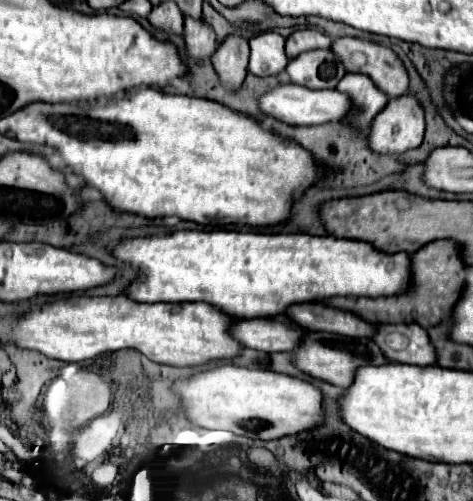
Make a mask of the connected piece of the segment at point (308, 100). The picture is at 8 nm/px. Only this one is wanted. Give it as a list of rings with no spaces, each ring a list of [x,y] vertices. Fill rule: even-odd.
[[[281,84],[267,94],[261,96],[259,108],[263,114],[273,116],[287,124],[327,124],[327,122],[339,122],[343,120],[351,110],[351,96],[339,90],[311,90],[305,86],[295,84]]]

